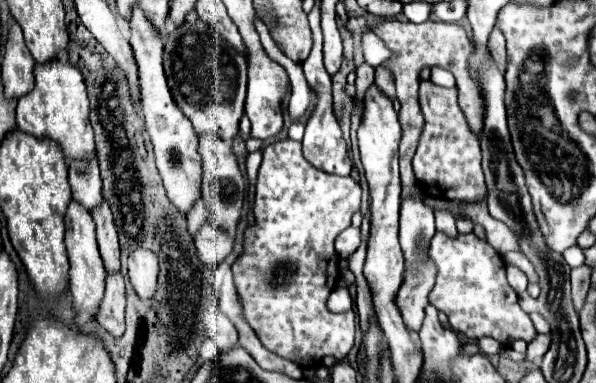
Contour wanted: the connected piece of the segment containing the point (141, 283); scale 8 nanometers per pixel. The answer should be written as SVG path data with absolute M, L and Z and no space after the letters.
M138 248L136 252L130 254L128 276L130 276L130 282L136 290L136 294L142 300L150 300L156 294L158 274L160 274L160 264L158 264L158 256L154 252Z

